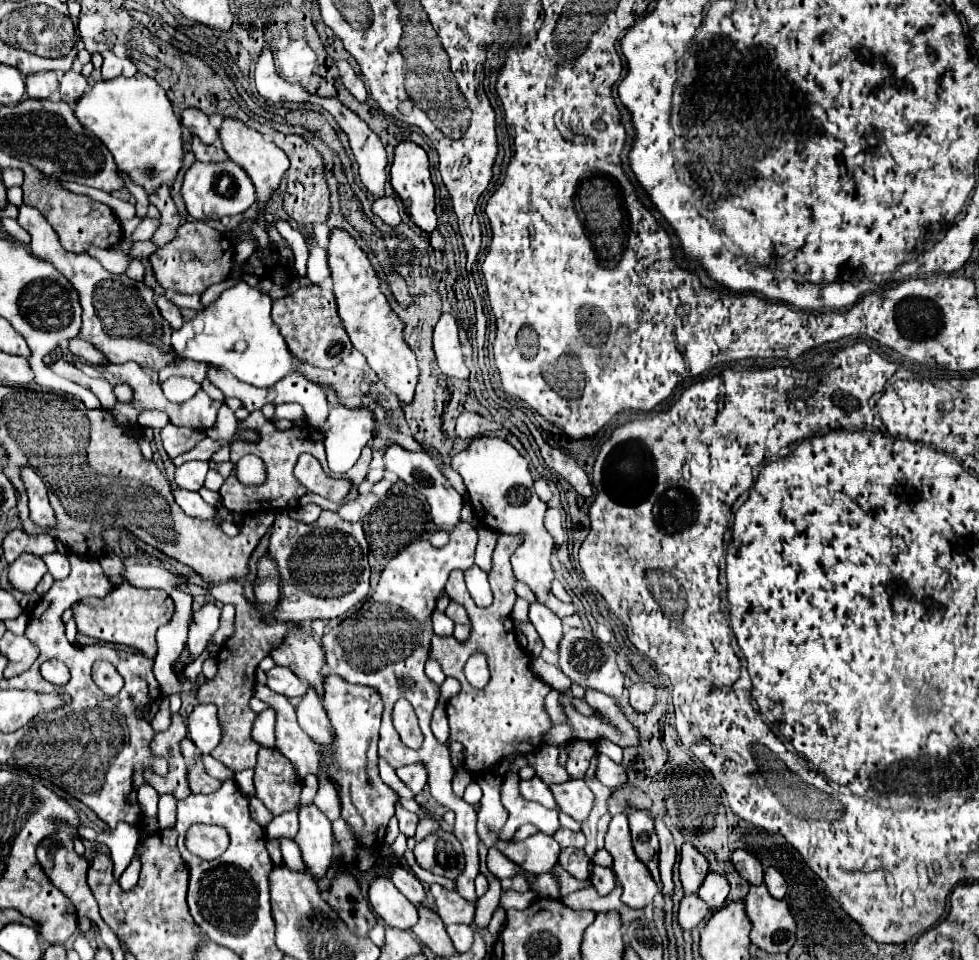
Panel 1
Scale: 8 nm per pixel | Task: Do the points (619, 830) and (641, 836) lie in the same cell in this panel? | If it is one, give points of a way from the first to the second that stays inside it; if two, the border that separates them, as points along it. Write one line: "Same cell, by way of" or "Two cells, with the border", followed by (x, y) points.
Two cells, with the border (626, 813), (629, 820), (634, 852), (648, 867), (652, 878), (660, 887)

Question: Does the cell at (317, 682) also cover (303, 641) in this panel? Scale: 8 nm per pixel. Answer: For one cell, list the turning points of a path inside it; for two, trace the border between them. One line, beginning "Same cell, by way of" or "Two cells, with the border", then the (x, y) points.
Same cell, by way of (301, 662)

